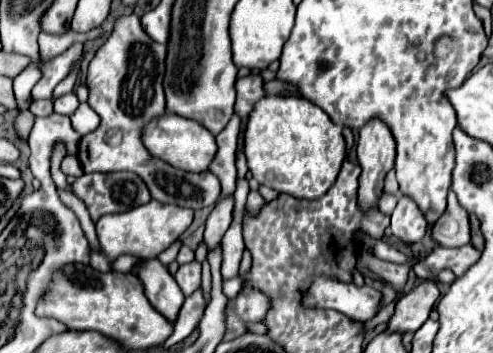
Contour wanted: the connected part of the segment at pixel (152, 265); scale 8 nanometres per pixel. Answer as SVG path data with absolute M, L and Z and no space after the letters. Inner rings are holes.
M159 259L143 261L139 267L139 279L145 285L145 295L151 305L171 323L175 323L181 303L185 301L181 289L177 287L175 277L161 265Z

